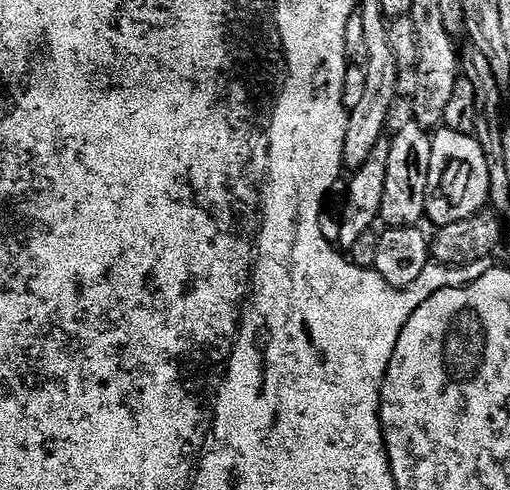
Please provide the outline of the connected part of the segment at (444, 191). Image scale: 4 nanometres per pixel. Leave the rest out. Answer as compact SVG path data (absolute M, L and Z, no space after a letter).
M439 129L432 138L432 164L426 193L426 218L434 221L435 227L456 224L479 213L487 205L489 197L488 160L484 160L484 148L480 148L477 138L473 134Z

